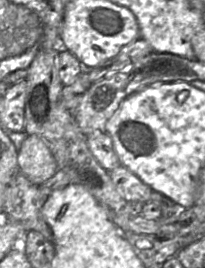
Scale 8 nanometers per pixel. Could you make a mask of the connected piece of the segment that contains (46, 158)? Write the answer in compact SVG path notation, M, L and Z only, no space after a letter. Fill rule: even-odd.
M28 135L18 150L19 171L33 184L42 185L58 170L50 149L36 135Z

